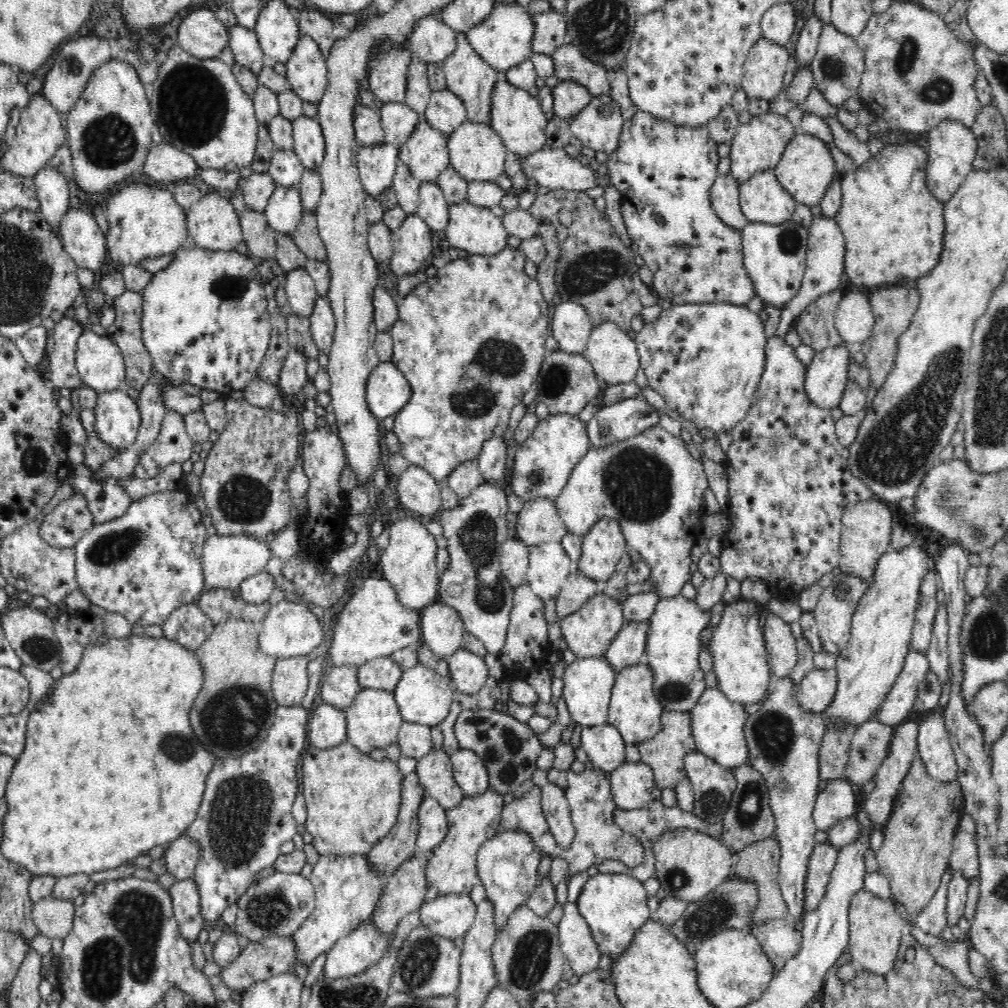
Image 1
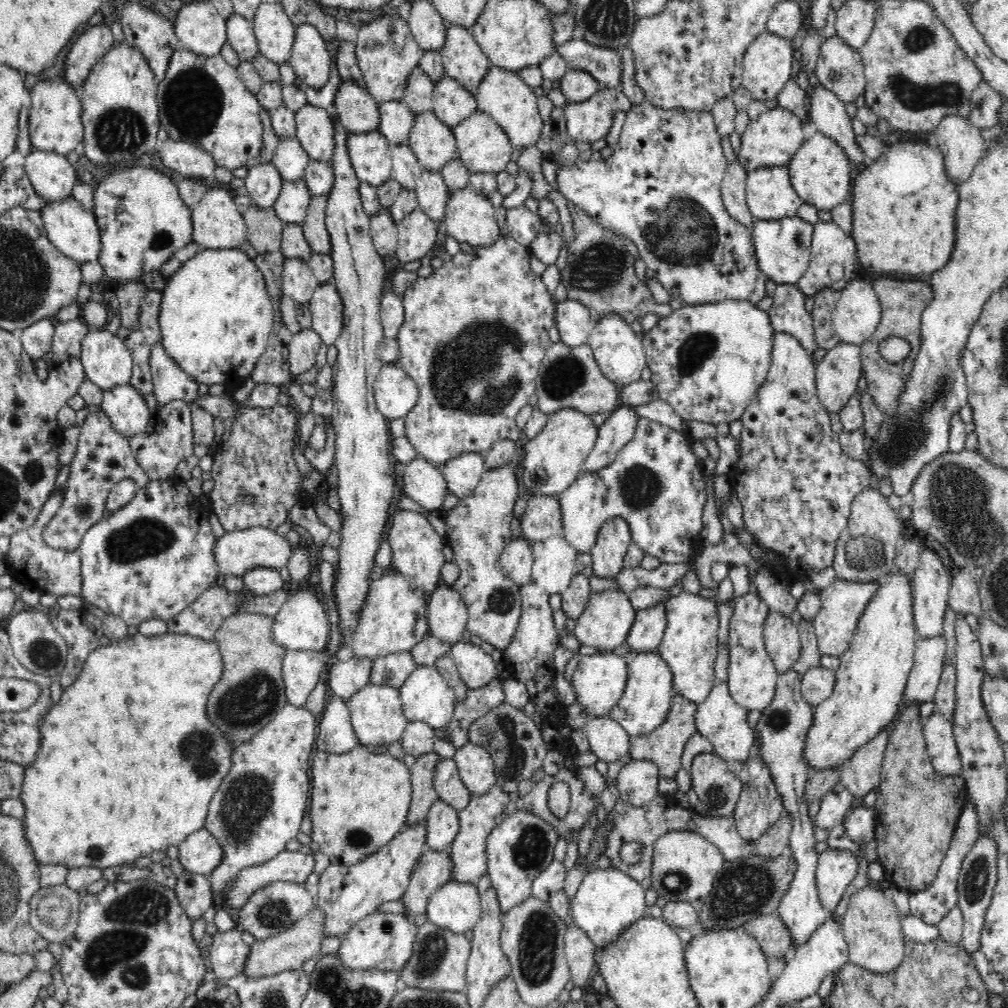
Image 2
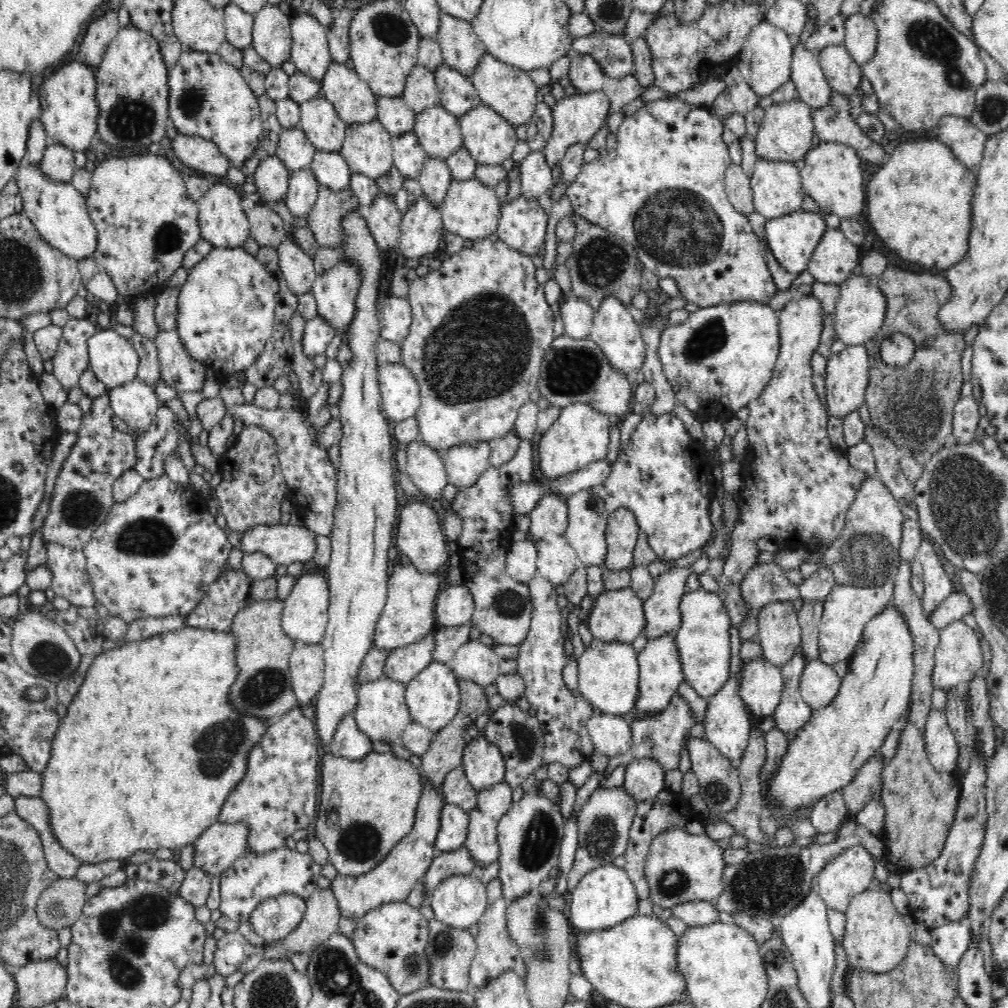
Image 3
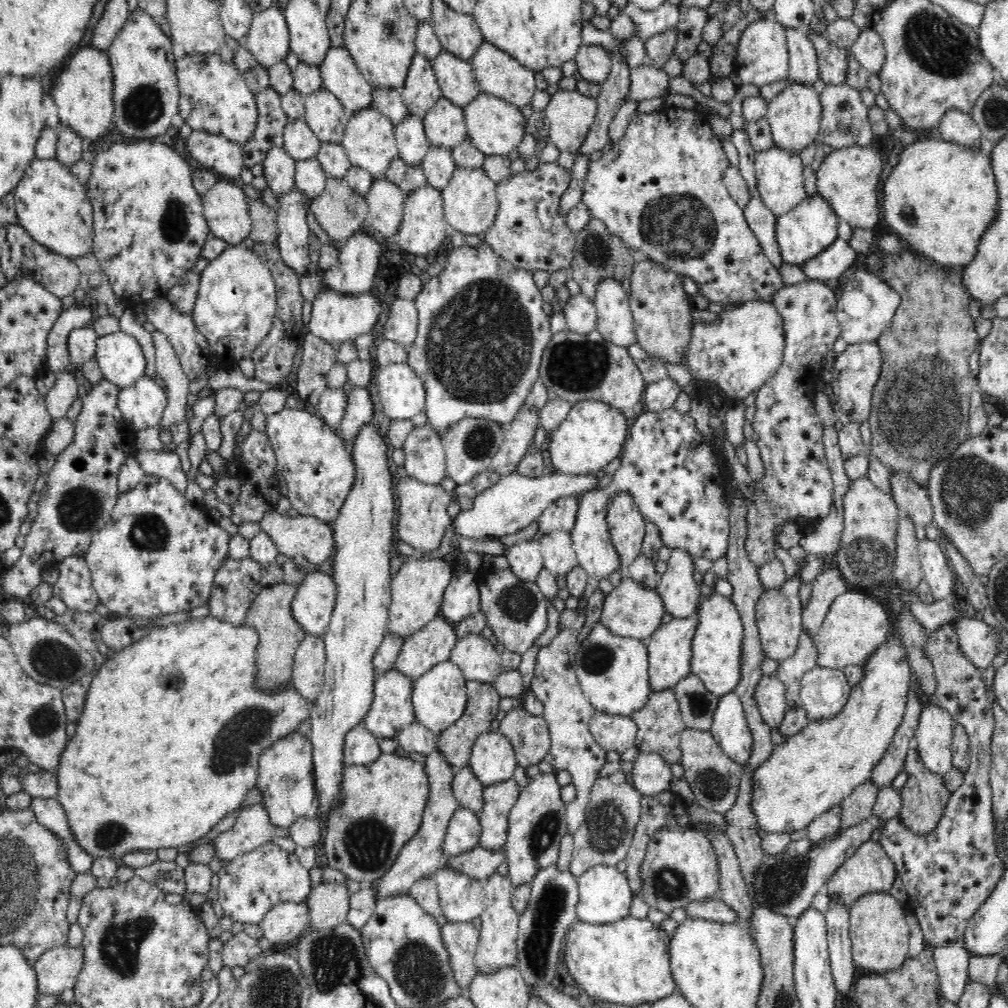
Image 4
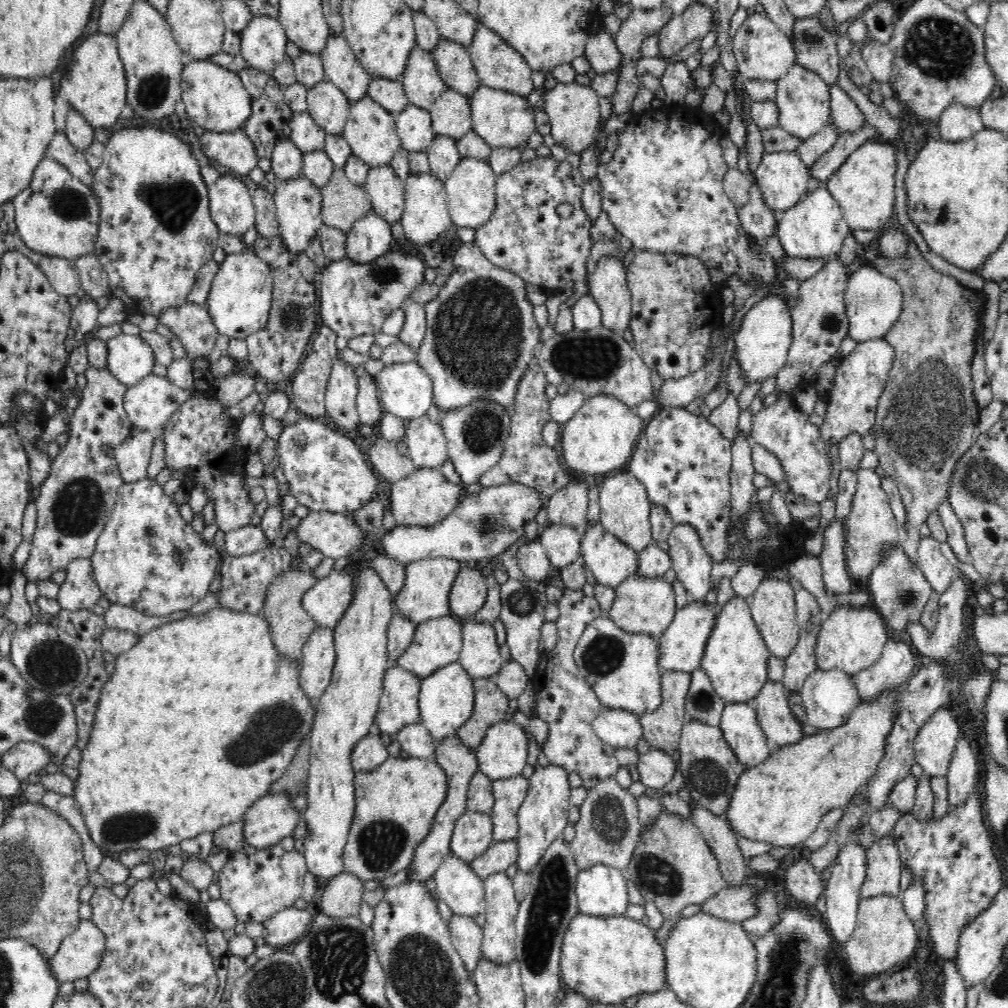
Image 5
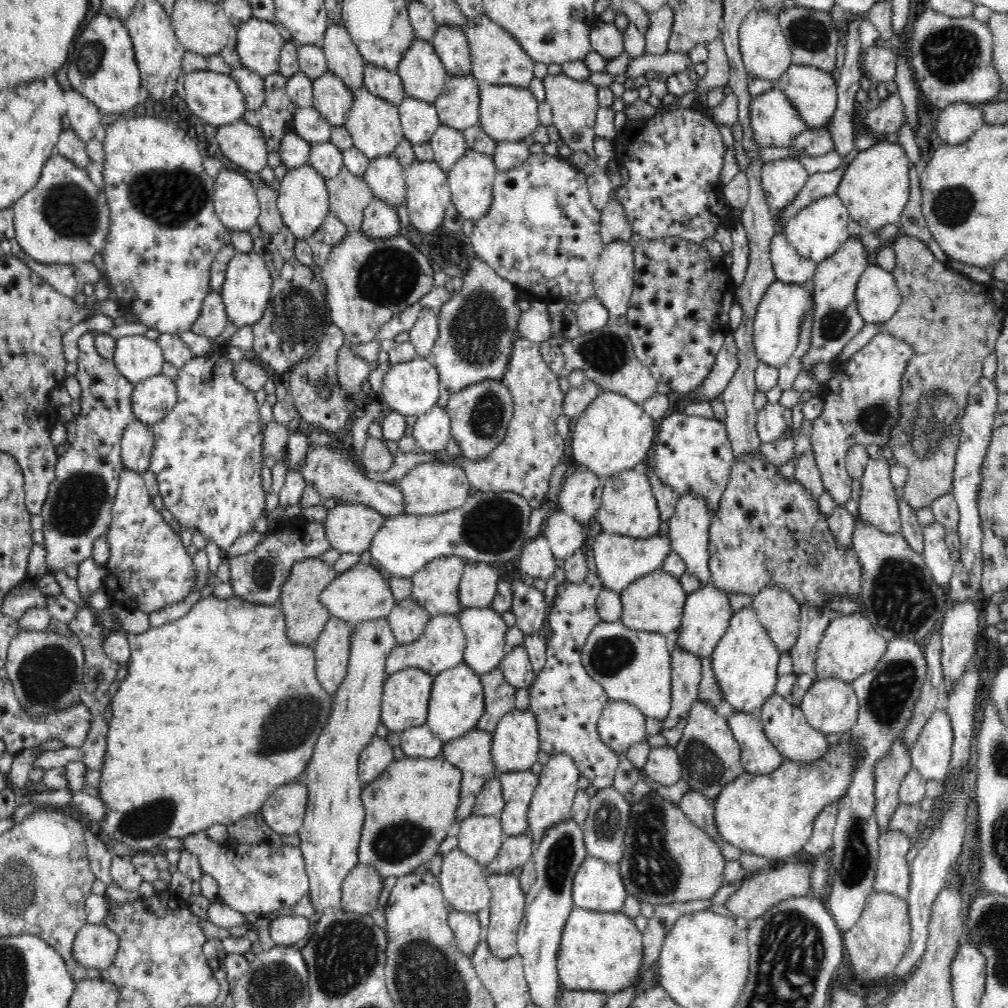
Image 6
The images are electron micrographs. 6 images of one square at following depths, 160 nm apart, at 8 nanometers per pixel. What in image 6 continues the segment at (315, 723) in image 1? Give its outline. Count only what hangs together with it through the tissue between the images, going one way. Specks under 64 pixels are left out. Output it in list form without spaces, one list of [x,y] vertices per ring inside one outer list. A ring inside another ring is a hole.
[[[374,738],[360,753],[358,758],[358,774],[364,784],[378,778],[394,762],[392,747],[382,740]]]

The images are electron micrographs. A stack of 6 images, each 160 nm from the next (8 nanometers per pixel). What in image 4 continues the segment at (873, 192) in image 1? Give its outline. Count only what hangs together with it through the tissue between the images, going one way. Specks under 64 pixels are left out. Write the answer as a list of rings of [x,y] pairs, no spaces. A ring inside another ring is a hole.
[[[943,138],[928,139],[904,147],[897,164],[884,182],[882,221],[926,260],[949,269],[968,266],[998,210],[992,155]]]

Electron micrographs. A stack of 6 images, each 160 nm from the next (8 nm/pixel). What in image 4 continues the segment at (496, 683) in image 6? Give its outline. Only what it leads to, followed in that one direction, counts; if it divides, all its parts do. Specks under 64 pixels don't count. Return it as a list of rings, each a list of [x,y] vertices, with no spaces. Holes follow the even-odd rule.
[[[469,680],[465,681],[465,685],[468,698],[464,714],[452,726],[438,735],[436,740],[436,749],[444,755],[446,762],[456,769],[469,764],[470,752],[472,752],[472,746],[474,746],[476,738],[489,730],[492,720],[496,719],[500,713],[498,711],[498,702],[500,702],[501,696],[493,684]]]

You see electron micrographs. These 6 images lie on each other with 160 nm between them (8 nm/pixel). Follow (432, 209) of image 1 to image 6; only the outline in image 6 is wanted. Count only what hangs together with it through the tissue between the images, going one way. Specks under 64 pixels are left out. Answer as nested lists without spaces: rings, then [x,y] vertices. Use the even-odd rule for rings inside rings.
[[[442,124],[434,134],[431,134],[429,143],[434,151],[434,162],[446,174],[452,170],[452,166],[464,156],[468,149],[462,131]]]

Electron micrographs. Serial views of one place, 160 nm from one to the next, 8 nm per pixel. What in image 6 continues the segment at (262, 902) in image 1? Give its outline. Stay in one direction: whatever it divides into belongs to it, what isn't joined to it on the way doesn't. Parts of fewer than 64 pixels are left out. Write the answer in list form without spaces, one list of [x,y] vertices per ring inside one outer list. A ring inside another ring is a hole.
[[[283,915],[271,920],[269,931],[272,940],[276,945],[292,947],[304,940],[310,932],[308,918],[294,915]]]

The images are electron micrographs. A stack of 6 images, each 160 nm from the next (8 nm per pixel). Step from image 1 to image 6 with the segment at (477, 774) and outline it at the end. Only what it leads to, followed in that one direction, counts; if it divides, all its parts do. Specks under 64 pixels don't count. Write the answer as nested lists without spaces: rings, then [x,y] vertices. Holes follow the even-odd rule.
[[[515,708],[500,718],[492,733],[492,750],[490,750],[492,753],[490,757],[498,774],[530,769],[540,751],[538,719],[530,708],[524,711]]]

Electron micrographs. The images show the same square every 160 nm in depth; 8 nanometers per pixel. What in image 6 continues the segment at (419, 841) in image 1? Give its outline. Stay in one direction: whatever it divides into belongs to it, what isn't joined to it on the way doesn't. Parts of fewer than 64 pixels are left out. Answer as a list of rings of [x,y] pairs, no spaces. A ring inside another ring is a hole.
[[[474,813],[458,822],[455,834],[458,848],[483,867],[498,856],[505,837],[499,817]]]

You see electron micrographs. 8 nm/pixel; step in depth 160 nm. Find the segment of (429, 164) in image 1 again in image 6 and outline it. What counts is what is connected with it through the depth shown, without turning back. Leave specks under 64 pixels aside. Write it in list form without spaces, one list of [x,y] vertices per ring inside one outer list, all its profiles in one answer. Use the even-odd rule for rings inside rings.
[[[471,73],[466,76],[449,75],[439,98],[433,104],[440,124],[462,132],[479,125],[479,86]]]

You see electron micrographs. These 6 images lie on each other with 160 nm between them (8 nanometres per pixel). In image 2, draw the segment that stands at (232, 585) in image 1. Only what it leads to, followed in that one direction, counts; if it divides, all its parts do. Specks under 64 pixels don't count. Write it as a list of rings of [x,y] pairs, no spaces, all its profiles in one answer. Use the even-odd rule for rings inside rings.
[[[262,526],[233,531],[224,534],[215,545],[215,560],[218,565],[220,581],[228,576],[243,577],[248,570],[256,567],[270,567],[280,570],[287,566],[295,548],[284,536]]]

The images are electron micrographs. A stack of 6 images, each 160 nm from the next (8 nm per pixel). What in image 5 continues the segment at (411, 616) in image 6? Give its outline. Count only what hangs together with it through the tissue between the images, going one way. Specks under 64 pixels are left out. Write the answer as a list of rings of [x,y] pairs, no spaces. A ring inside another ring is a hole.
[[[394,612],[387,628],[387,648],[390,664],[396,664],[397,659],[413,642],[416,625],[408,621],[408,616]]]

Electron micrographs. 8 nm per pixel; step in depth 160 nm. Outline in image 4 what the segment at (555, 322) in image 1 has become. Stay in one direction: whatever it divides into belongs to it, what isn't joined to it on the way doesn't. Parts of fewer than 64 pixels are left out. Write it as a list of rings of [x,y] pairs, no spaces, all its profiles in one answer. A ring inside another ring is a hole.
[[[580,292],[571,296],[562,309],[566,317],[566,330],[576,334],[588,334],[597,330],[597,311],[591,298]]]

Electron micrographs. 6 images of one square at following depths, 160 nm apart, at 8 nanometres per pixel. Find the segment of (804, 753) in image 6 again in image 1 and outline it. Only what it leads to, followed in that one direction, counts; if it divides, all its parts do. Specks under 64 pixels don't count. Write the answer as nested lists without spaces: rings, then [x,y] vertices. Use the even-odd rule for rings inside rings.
[[[739,598],[728,603],[721,614],[721,621],[714,631],[710,631],[709,649],[713,655],[714,666],[712,670],[717,676],[717,687],[734,703],[743,706],[756,704],[766,696],[766,690],[771,689],[773,676],[766,658],[767,649],[760,629],[758,608],[754,608],[754,614],[748,614],[746,618],[746,600]]]

